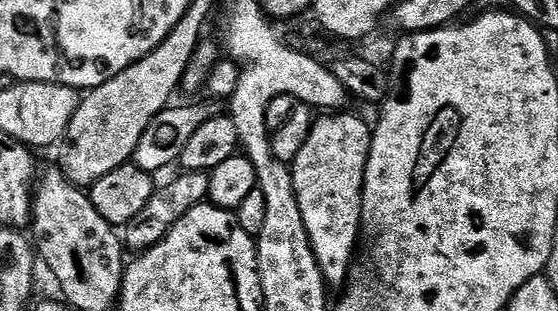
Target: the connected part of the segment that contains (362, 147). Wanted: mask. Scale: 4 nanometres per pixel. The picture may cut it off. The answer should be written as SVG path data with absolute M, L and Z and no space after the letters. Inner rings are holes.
M345 112L318 116L309 129L303 149L291 162L295 195L317 266L322 278L330 286L338 287L346 284L349 267L359 249L361 189L365 186L365 168L373 142L370 122Z

